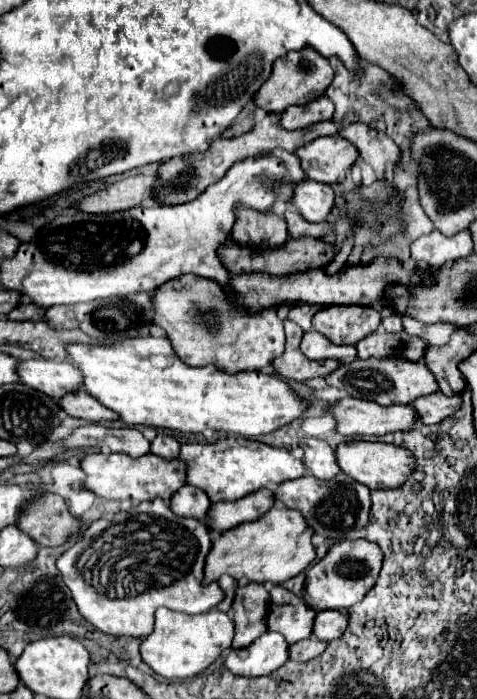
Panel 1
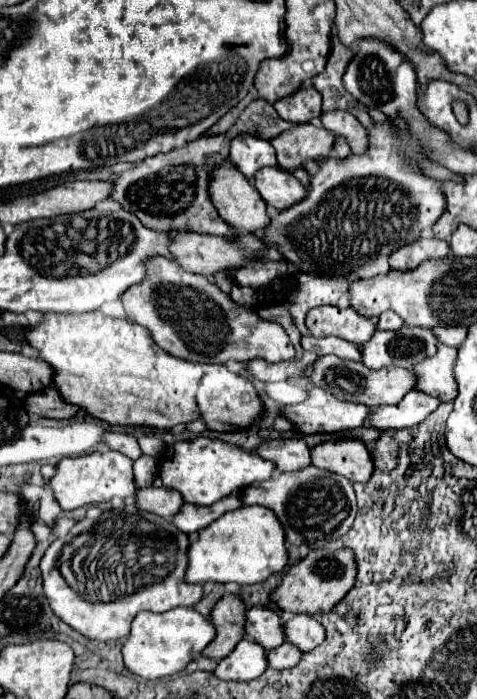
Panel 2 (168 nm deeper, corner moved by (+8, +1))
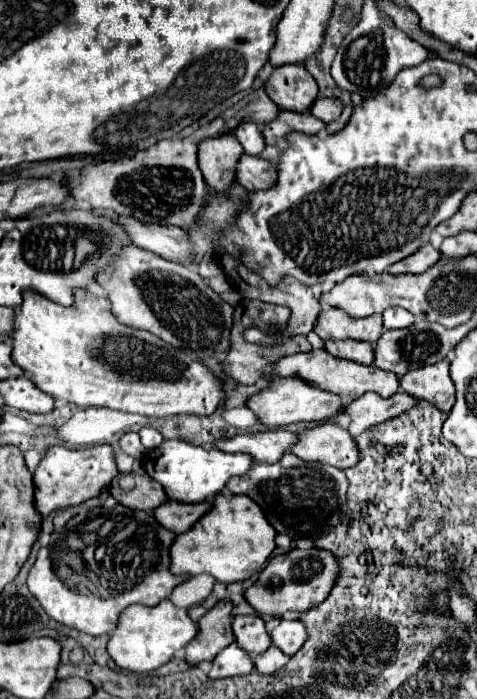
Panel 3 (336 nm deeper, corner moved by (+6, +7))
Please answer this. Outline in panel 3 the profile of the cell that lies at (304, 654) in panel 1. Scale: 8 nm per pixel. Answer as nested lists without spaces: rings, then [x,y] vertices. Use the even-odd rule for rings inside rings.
[[[271,645],[265,653],[253,657],[253,667],[261,675],[271,675],[271,673],[279,671],[287,661],[289,661],[289,657],[285,653],[279,653],[279,649],[275,645]]]

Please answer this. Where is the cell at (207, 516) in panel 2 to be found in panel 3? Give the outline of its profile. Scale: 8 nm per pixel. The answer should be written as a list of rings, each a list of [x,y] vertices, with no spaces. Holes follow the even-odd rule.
[[[165,501],[153,511],[155,521],[165,529],[171,529],[175,535],[185,533],[195,521],[199,521],[209,511],[209,503],[179,503],[179,501]]]

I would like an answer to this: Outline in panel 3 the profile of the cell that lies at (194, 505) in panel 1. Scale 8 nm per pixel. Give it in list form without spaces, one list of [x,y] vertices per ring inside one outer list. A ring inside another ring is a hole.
[[[137,473],[115,477],[115,481],[109,485],[109,493],[119,505],[135,511],[153,511],[167,501],[163,487],[157,481]]]

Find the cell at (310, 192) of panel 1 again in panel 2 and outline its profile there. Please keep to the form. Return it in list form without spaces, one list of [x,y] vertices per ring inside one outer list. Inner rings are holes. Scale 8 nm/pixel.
[[[265,167],[259,171],[253,185],[261,193],[263,201],[277,213],[285,207],[291,207],[293,203],[299,203],[307,195],[305,185],[279,167]]]

